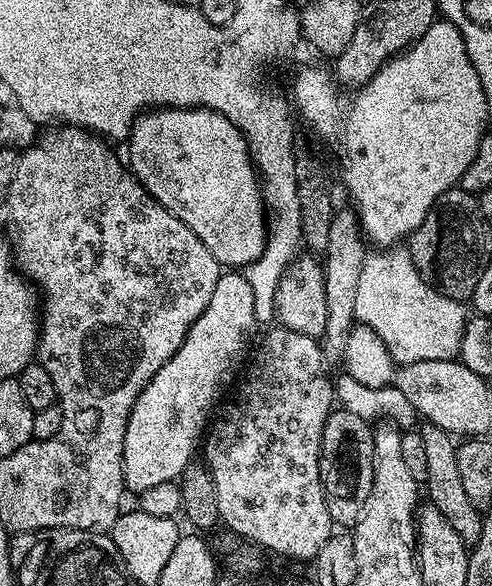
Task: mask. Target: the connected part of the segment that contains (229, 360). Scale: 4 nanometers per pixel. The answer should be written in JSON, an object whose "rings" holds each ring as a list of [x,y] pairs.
{"rings":[[[233,269],[226,270],[215,285],[215,293],[211,293],[207,309],[191,325],[183,345],[179,345],[177,352],[163,364],[159,373],[151,377],[151,381],[139,393],[131,409],[127,433],[123,437],[123,473],[126,488],[130,492],[140,493],[163,481],[180,480],[185,466],[194,462],[196,455],[193,454],[196,451],[198,454],[199,440],[206,426],[205,414],[212,409],[213,402],[221,395],[221,390],[232,381],[245,350],[246,355],[250,350],[249,338],[258,327],[255,317],[255,293],[251,293],[251,285],[245,280],[244,274]]]}

